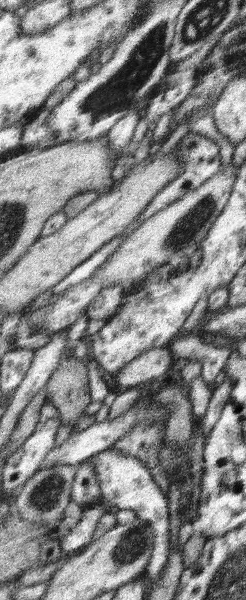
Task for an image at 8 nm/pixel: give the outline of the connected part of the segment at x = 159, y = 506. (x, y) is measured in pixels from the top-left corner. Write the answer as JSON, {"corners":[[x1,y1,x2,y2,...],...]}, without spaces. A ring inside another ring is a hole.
{"corners":[[104,451,94,458,96,473,102,488,102,499,116,505,119,509,132,509,142,520,155,529,155,552,146,574,152,584,165,572,173,550,172,516,170,500,167,492,156,481,153,469,138,457,118,453,118,451]]}

